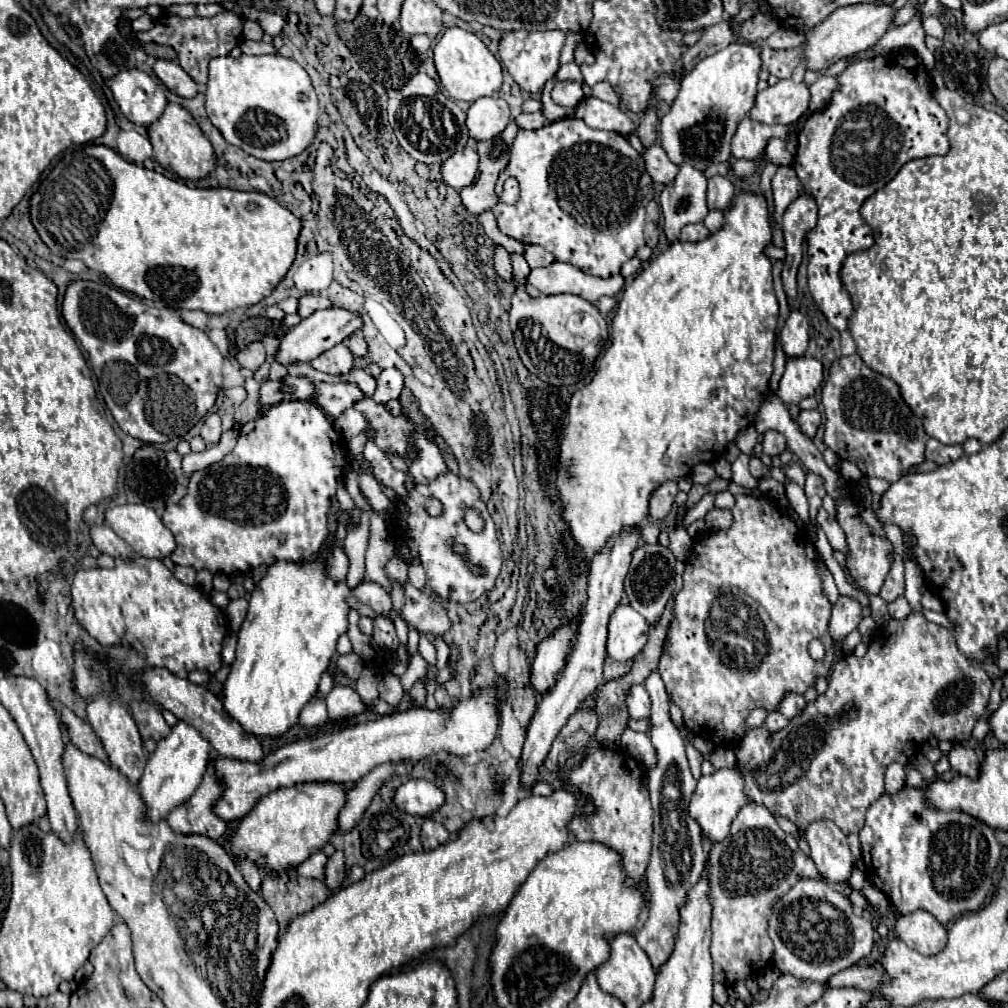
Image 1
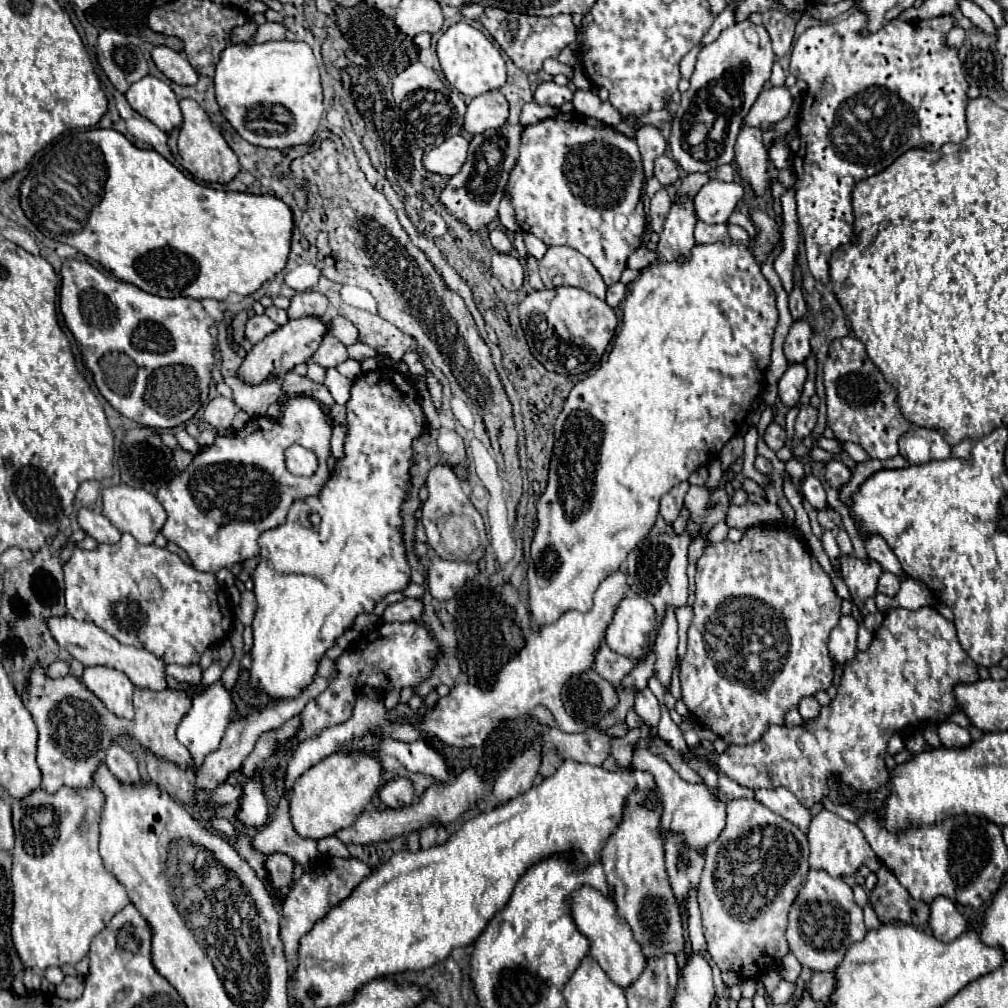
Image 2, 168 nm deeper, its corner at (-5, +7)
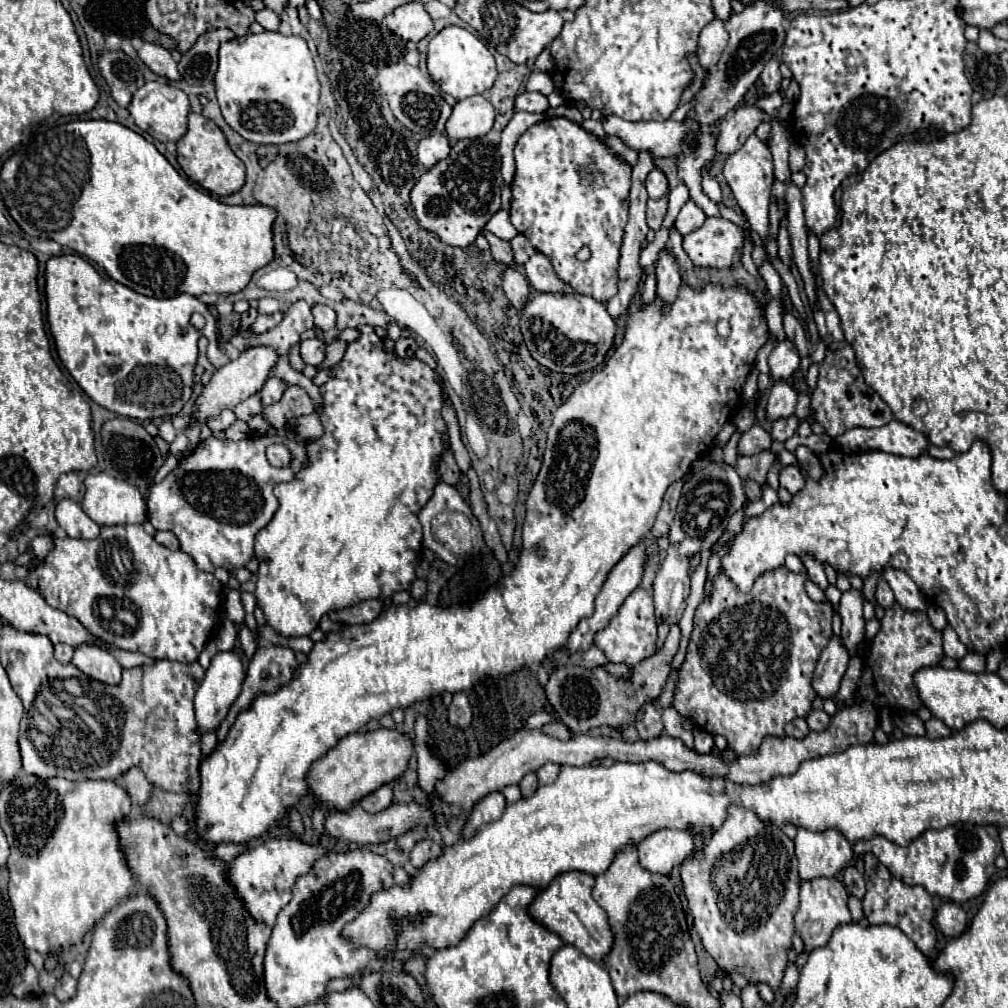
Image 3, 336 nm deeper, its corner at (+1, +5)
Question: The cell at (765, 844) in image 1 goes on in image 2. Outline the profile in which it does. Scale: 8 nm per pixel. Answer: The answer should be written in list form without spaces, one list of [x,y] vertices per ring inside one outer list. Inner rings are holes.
[[[730,800],[726,808],[726,828],[718,840],[706,846],[706,866],[698,886],[698,904],[702,912],[704,938],[708,952],[722,972],[736,972],[742,978],[756,978],[766,968],[780,966],[788,954],[788,942],[784,938],[788,922],[788,906],[792,906],[804,878],[808,876],[808,840],[806,836],[780,814],[772,812],[758,800]]]

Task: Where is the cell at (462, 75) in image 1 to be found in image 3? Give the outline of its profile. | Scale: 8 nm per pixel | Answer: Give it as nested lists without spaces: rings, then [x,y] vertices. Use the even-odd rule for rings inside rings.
[[[446,26],[438,32],[428,44],[428,72],[436,84],[440,84],[442,92],[454,96],[456,100],[484,94],[492,88],[498,72],[496,62],[490,50],[468,30],[460,26]]]

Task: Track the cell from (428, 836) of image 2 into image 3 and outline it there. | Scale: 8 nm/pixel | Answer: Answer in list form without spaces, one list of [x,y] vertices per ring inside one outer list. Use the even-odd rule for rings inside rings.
[[[422,840],[422,842],[418,842],[418,844],[414,846],[414,850],[410,852],[410,864],[412,864],[416,870],[420,870],[426,862],[438,858],[440,854],[442,854],[442,848],[440,848],[436,842],[432,842],[432,840]]]

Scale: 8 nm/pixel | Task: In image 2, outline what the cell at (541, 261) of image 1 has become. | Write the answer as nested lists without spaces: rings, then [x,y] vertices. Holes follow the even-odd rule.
[[[524,232],[524,242],[526,242],[526,248],[528,248],[528,254],[534,256],[536,260],[540,260],[548,250],[548,246],[540,238],[530,234],[530,232]]]

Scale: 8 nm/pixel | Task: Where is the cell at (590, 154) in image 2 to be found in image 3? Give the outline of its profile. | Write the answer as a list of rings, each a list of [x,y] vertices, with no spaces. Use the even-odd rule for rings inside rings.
[[[544,118],[542,122],[530,126],[514,148],[516,158],[516,176],[512,180],[512,208],[510,218],[520,234],[524,234],[530,244],[542,252],[554,266],[558,278],[572,286],[578,294],[588,294],[598,302],[606,304],[618,292],[618,260],[620,246],[624,238],[624,226],[628,220],[628,190],[630,190],[630,168],[620,160],[610,160],[614,166],[608,168],[604,154],[596,154],[596,140],[580,124],[574,124],[566,118]],[[600,170],[622,170],[622,188],[608,188]],[[588,246],[592,256],[586,262],[576,258],[576,252]]]

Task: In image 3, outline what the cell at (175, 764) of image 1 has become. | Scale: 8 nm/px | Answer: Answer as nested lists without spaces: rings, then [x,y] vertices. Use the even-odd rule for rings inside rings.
[[[226,650],[226,652],[218,652],[212,658],[210,668],[206,670],[206,676],[196,692],[194,698],[194,708],[196,708],[196,720],[198,720],[198,728],[200,732],[206,730],[216,730],[220,726],[220,722],[226,718],[226,712],[230,710],[230,704],[236,700],[238,692],[242,690],[242,680],[244,680],[244,666],[242,666],[242,658],[234,652],[234,650]]]

